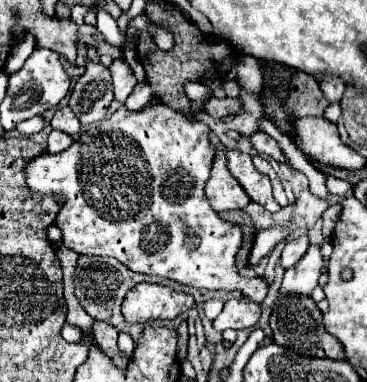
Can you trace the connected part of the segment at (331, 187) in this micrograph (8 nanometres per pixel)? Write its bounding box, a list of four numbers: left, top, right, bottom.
[327,176,351,196]

